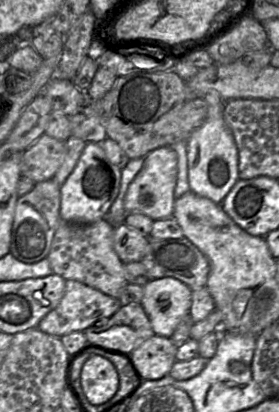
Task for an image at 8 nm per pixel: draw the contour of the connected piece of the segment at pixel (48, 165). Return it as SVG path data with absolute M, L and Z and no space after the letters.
M41 135L21 156L20 173L34 183L54 178L65 155L66 141Z

